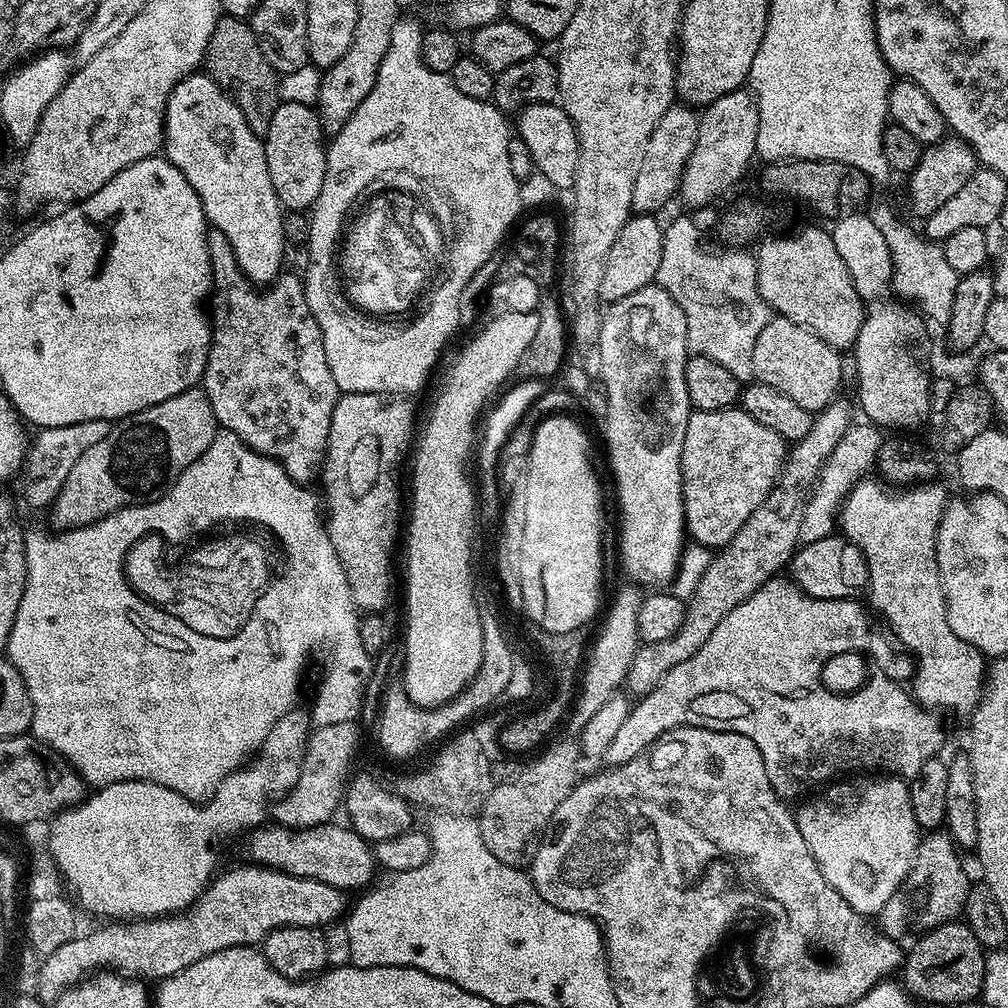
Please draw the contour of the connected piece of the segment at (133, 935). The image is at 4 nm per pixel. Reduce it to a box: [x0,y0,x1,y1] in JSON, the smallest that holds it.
[39,867,345,1001]

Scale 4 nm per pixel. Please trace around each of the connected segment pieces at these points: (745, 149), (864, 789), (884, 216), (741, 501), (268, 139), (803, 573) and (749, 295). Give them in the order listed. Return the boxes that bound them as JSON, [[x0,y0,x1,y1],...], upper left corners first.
[[678,90,762,208],[795,774,918,918],[868,201,960,322],[682,406,786,550],[263,102,326,212],[790,535,868,600],[656,216,772,382]]

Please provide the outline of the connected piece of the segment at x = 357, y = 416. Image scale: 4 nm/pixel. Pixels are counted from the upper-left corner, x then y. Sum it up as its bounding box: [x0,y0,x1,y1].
[322,392,412,614]

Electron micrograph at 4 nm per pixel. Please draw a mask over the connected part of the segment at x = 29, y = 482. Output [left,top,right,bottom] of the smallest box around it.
[18,420,109,509]

